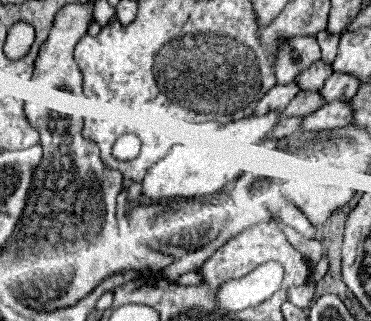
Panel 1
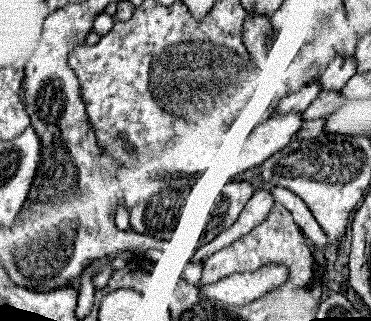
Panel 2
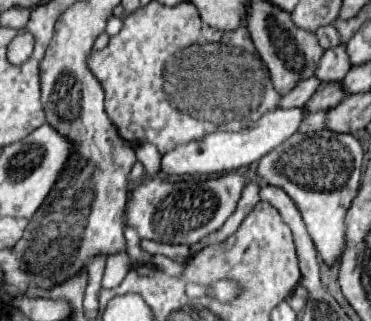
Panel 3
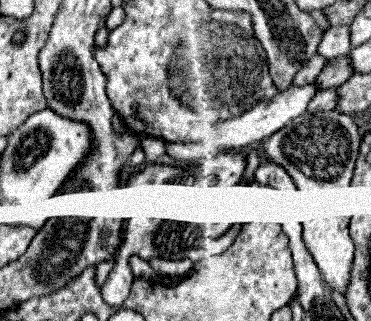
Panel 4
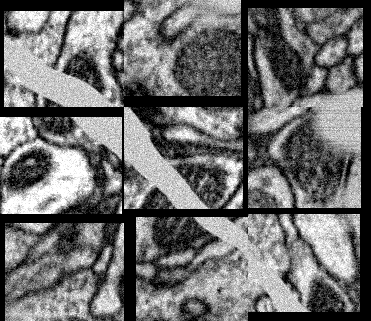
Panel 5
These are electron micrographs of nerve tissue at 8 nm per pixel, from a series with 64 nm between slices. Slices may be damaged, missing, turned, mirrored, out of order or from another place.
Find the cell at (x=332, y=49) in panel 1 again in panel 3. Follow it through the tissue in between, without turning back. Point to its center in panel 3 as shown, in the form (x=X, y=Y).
(x=328, y=37)

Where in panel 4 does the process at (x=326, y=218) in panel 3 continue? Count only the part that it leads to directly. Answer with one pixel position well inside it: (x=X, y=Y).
(x=319, y=149)

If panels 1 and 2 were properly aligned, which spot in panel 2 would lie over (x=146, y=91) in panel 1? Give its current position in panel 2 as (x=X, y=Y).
(x=136, y=95)

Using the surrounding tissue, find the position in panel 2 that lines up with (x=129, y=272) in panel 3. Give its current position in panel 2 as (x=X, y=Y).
(x=122, y=265)

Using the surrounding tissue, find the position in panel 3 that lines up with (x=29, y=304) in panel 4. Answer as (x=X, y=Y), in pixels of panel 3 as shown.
(x=28, y=289)

